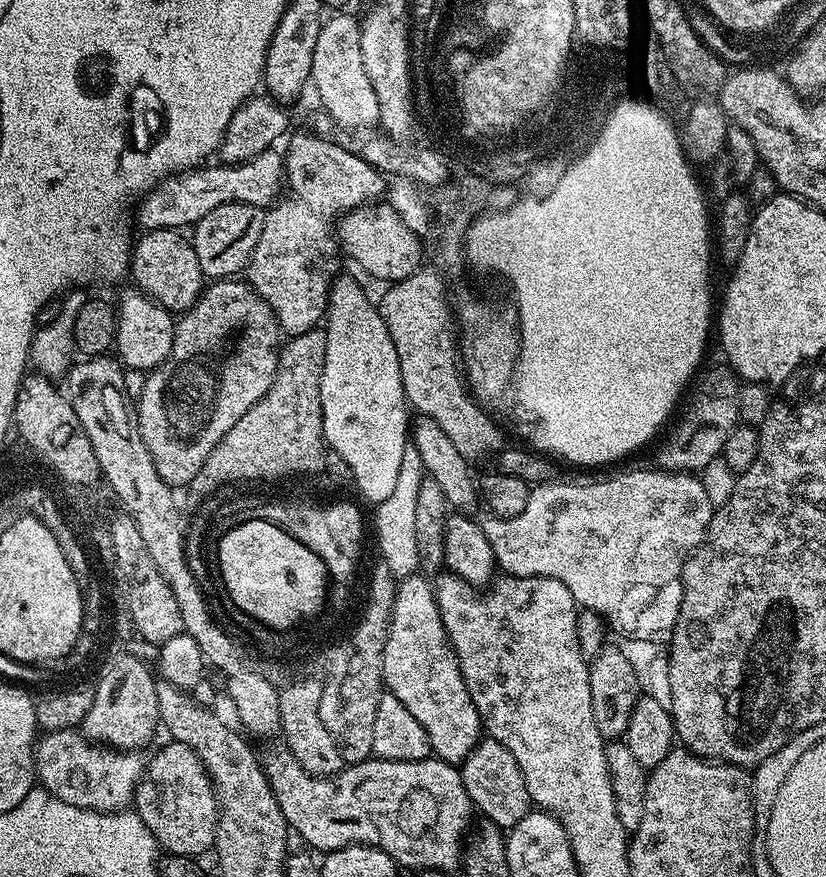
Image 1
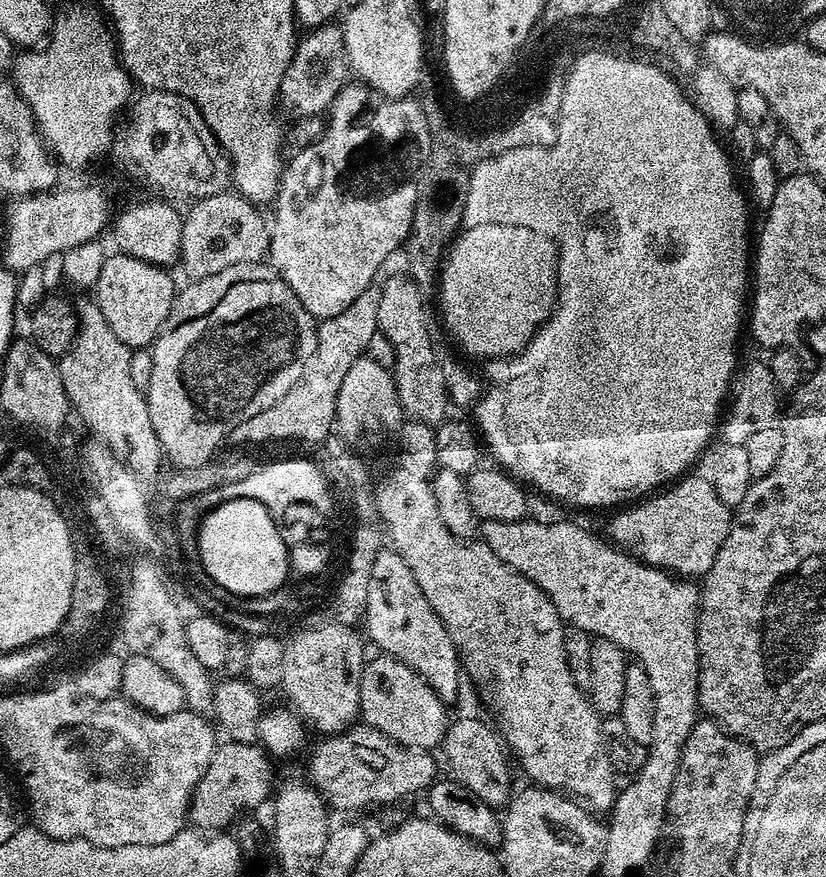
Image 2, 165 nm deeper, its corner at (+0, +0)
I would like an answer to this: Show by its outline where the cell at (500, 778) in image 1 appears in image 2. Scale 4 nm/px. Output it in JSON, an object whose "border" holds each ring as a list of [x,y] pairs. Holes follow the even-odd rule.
{"border":[[[453,719],[444,732],[443,748],[444,760],[448,763],[449,770],[452,771],[451,779],[460,788],[464,787],[463,791],[469,797],[475,798],[479,803],[493,810],[503,809],[509,803],[514,792],[512,776],[508,773],[509,757],[506,755],[505,745],[491,723]]]}

